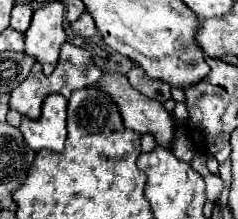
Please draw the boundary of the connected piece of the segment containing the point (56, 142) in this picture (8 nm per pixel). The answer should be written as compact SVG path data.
M51 94L43 102L43 114L39 120L29 120L23 116L21 132L25 142L35 150L49 150L49 152L63 152L67 130L65 130L65 116L67 116L67 100L59 94Z

